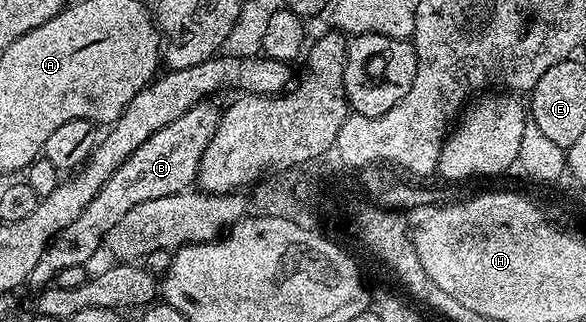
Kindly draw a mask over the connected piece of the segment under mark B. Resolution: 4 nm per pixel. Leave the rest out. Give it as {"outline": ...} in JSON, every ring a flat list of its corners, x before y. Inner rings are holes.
{"outline":[[207,99,198,101,189,111,185,111,185,115,181,115,181,119,173,119,169,127,161,127,161,131,149,135,149,139,141,143,141,147,137,147,137,151,133,151,133,155,129,155,129,159,125,159,125,163,121,163,113,175,109,175,105,187,93,195,93,203,89,203,89,207,85,207,85,211,81,211,81,215,77,215,77,219,65,227,65,231,53,238,41,259,37,259,37,267,33,267,27,276,27,285,47,287,61,271,65,271,65,267,86,266,87,260,98,249,104,248,109,230,132,207,137,207,137,203,149,203,149,199,188,192,196,184,205,147,209,147,219,126,220,106,211,103]]}

